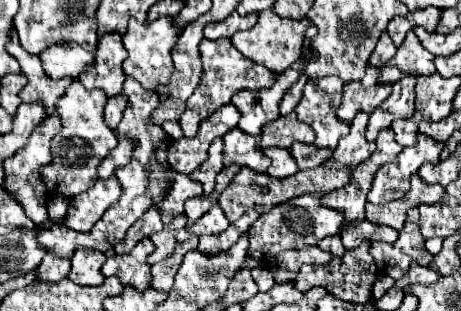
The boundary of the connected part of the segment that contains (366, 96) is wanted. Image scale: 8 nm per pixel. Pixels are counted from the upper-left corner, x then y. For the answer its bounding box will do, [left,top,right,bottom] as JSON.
[338,68,392,124]

